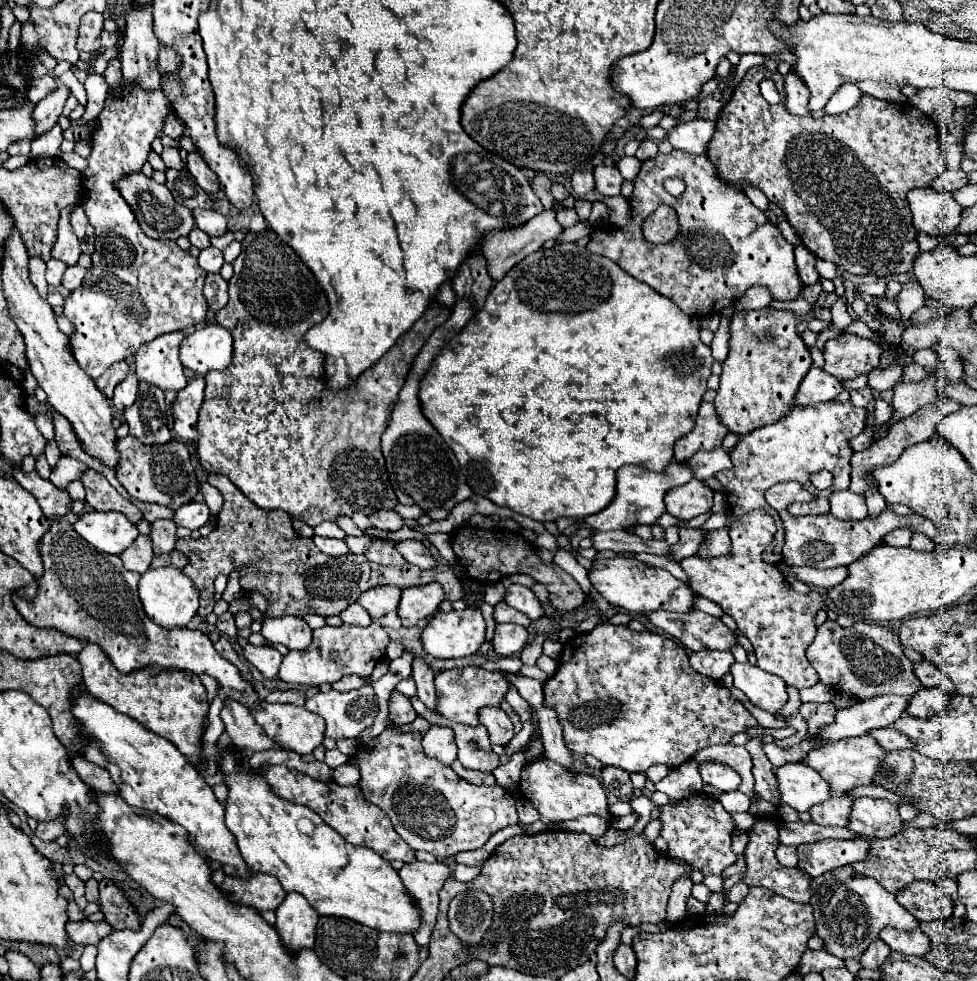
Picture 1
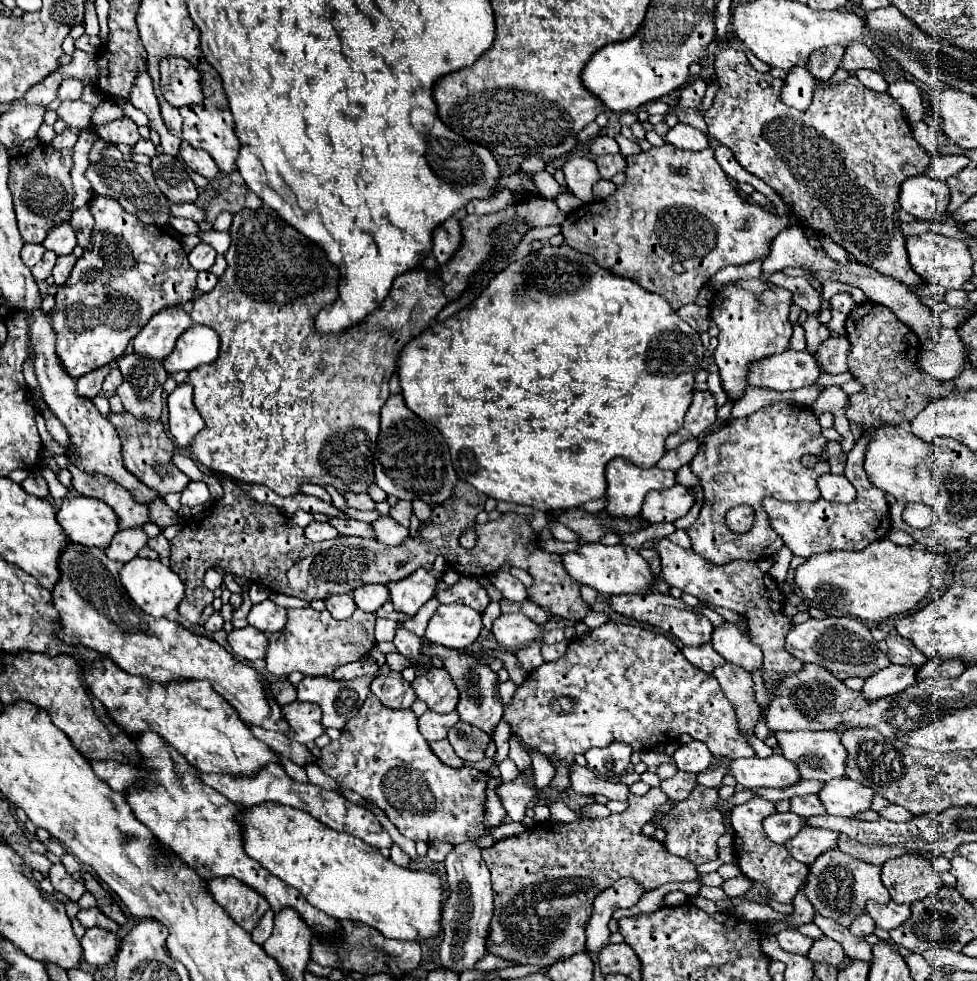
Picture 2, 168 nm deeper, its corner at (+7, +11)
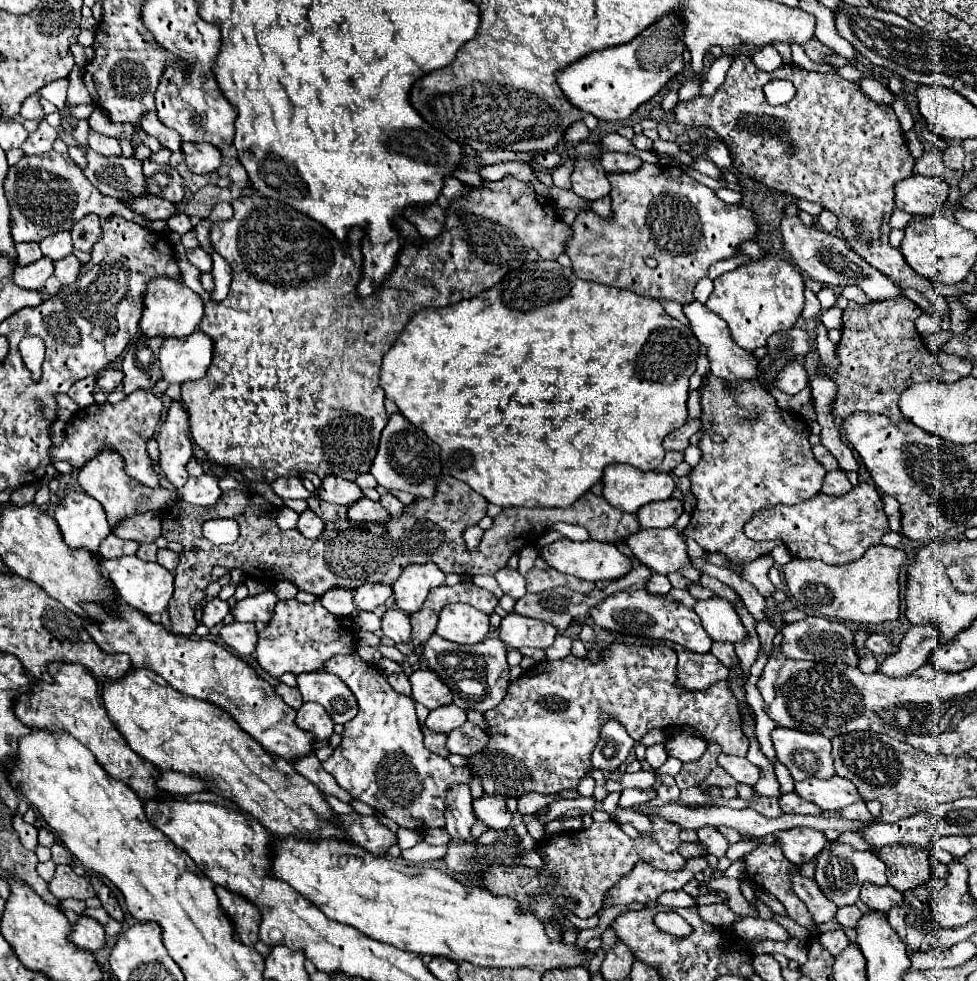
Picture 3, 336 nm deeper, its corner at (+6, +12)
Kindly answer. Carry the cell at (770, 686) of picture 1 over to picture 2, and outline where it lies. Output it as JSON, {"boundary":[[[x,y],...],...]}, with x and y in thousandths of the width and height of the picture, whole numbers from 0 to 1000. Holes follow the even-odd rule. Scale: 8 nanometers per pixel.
{"boundary":[[[741,634],[739,638],[733,638],[729,644],[729,659],[737,669],[749,673],[751,677],[757,677],[766,685],[780,679],[780,663],[755,636]]]}

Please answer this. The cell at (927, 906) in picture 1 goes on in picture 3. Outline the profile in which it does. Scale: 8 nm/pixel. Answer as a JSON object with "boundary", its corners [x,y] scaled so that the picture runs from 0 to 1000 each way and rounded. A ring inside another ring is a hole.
{"boundary":[[[904,863],[900,876],[908,882],[908,896],[920,910],[932,908],[953,896],[951,872],[941,863]]]}

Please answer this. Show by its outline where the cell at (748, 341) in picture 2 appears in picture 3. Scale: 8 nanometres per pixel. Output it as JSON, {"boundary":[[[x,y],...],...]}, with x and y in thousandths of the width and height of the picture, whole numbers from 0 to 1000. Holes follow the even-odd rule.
{"boundary":[[[785,260],[783,264],[754,272],[752,276],[734,282],[732,295],[722,313],[742,325],[750,348],[758,356],[771,358],[775,354],[781,354],[787,341],[806,337],[814,331],[824,307],[822,297],[824,291],[816,272],[808,270],[797,260]]]}

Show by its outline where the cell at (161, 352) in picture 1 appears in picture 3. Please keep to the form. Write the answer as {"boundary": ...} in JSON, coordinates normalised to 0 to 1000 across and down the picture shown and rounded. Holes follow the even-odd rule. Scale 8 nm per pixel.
{"boundary":[[[157,284],[148,299],[148,313],[144,323],[144,339],[148,344],[165,344],[165,346],[185,346],[189,341],[195,341],[204,327],[208,323],[208,307],[187,288],[181,288],[177,284]]]}

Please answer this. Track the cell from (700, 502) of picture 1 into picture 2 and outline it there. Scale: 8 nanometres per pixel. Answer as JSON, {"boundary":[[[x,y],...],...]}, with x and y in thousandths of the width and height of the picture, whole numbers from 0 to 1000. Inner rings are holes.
{"boundary":[[[688,495],[684,502],[663,502],[657,514],[657,528],[665,534],[690,532],[700,526],[710,514],[710,508],[702,495]]]}

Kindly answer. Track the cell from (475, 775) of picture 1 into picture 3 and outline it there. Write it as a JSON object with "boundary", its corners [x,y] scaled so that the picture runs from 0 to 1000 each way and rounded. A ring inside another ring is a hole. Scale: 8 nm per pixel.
{"boundary":[[[433,741],[433,749],[435,749],[435,761],[437,761],[439,766],[443,766],[443,768],[447,768],[449,772],[455,772],[455,774],[462,770],[462,768],[458,766],[458,761],[455,761],[458,749],[443,747],[443,745],[439,745],[437,741]]]}

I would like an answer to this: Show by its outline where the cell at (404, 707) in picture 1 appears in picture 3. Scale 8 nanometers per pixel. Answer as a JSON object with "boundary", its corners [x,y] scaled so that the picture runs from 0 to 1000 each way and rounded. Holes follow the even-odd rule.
{"boundary":[[[415,686],[398,688],[396,694],[398,694],[398,698],[402,700],[402,704],[406,704],[406,706],[410,706],[410,708],[421,708],[421,696],[419,696],[419,692],[417,692]]]}

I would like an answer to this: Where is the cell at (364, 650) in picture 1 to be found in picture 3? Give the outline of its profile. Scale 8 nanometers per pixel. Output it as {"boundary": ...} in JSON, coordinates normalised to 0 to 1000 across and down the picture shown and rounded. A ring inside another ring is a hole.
{"boundary":[[[304,611],[286,613],[275,637],[265,645],[261,670],[263,676],[279,690],[290,686],[318,686],[329,684],[333,674],[343,668],[361,668],[365,664],[365,643],[353,639],[349,631],[339,627],[327,613],[310,617]]]}

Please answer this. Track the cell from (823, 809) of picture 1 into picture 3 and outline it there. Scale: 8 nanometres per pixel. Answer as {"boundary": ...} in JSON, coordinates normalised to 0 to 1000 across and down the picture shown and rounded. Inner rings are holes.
{"boundary":[[[814,806],[799,810],[797,821],[803,829],[820,829],[820,831],[838,831],[840,825],[834,819],[828,819],[826,814],[820,814]]]}

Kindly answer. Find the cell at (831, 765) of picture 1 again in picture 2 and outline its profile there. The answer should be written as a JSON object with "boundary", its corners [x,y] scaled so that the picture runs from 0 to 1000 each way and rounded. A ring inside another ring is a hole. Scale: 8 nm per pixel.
{"boundary":[[[792,746],[792,752],[796,754],[800,762],[800,771],[817,781],[819,793],[823,795],[852,795],[864,791],[864,775],[866,767],[864,760],[860,758],[860,748],[858,746]]]}

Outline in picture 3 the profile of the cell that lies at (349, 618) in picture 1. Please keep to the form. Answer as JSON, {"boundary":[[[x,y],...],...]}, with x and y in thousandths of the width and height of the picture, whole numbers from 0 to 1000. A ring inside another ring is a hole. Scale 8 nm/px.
{"boundary":[[[339,600],[329,609],[329,617],[333,617],[345,629],[357,629],[363,623],[361,602],[357,602],[357,600]]]}

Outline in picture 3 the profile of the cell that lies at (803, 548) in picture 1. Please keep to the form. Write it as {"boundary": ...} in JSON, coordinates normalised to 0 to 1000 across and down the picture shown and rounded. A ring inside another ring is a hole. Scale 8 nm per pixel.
{"boundary":[[[879,490],[879,494],[863,507],[844,507],[838,503],[816,515],[795,515],[775,521],[775,525],[763,533],[763,545],[767,549],[797,549],[810,566],[818,570],[838,570],[846,576],[863,576],[883,568],[887,558],[902,554],[902,547],[909,541],[902,505],[898,503],[898,496],[887,490]]]}

